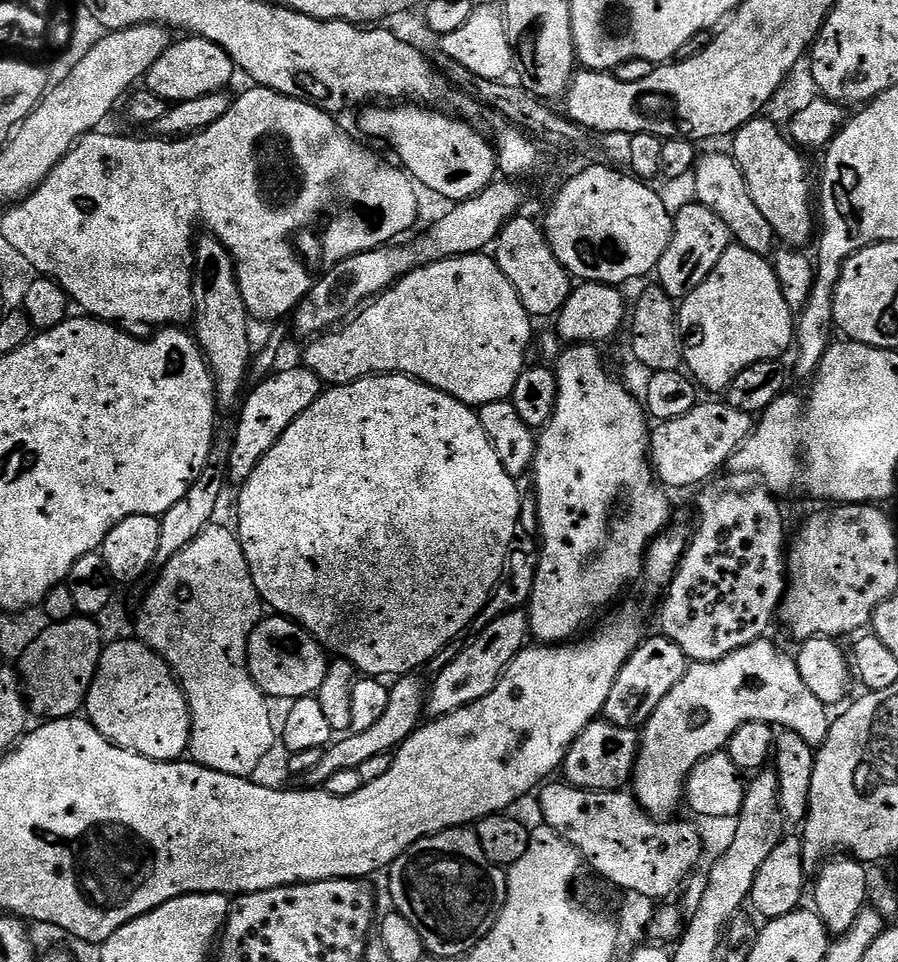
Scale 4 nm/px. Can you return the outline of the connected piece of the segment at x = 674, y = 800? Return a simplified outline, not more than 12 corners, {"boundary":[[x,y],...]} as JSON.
{"boundary":[[771,639],[691,663],[640,732],[632,792],[669,819],[744,724],[813,748],[829,709]]}

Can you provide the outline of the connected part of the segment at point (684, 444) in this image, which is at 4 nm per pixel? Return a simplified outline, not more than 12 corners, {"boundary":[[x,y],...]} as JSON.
{"boundary":[[724,400],[701,401],[649,437],[660,483],[707,485],[753,430]]}

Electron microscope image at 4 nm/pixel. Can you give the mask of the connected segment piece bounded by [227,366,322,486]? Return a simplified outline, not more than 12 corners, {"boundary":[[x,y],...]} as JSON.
{"boundary":[[284,368],[243,397],[227,479],[239,486],[320,397]]}

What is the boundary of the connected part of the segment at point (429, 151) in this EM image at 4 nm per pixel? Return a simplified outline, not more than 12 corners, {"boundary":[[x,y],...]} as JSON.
{"boundary":[[412,102],[368,106],[417,185],[468,200],[497,179],[471,124]]}

